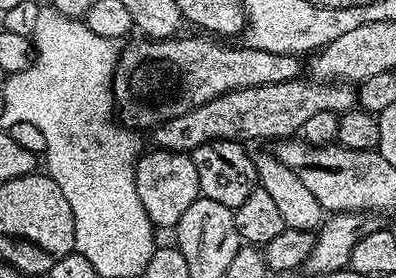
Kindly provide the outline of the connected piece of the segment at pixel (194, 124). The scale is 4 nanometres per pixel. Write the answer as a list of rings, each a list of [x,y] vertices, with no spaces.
[[[313,78],[272,82],[225,92],[222,96],[212,98],[212,102],[204,102],[186,114],[156,126],[150,135],[155,147],[185,153],[213,140],[275,142],[301,133],[308,118],[315,114],[341,114],[355,107],[357,103],[358,89],[350,82],[319,82]]]

